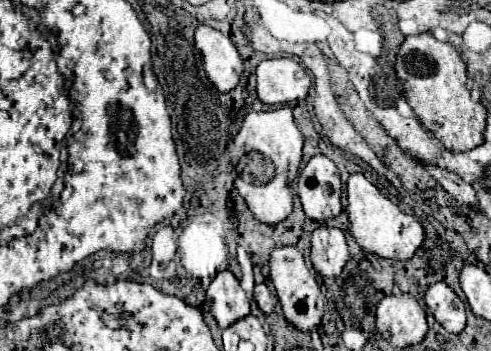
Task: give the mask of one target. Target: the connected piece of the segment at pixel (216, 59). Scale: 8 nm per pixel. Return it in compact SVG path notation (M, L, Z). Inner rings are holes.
M200 25L194 35L194 45L202 53L206 75L216 85L216 89L222 93L234 89L244 71L242 57L234 43L224 33L208 25Z

